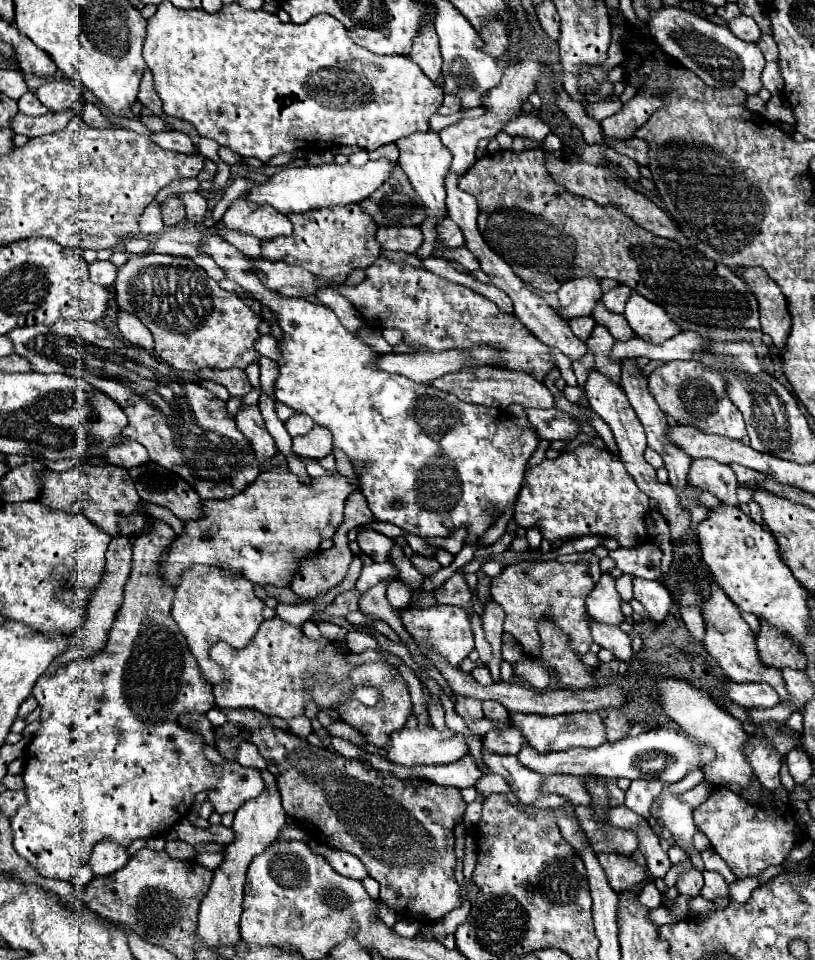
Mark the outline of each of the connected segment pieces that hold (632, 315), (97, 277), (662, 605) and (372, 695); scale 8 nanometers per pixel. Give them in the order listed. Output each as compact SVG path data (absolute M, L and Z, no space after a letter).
M638 292L630 294L624 316L638 338L650 340L654 344L660 344L680 332L680 328L668 318L668 314L658 304L646 300Z
M96 260L90 264L90 280L108 288L114 284L114 278L116 278L116 266L108 260Z
M634 576L634 598L648 610L650 620L662 622L672 606L670 592L658 580L644 580Z
M358 686L358 688L354 688L352 698L356 698L356 700L366 704L366 706L374 706L380 700L380 694L372 686Z

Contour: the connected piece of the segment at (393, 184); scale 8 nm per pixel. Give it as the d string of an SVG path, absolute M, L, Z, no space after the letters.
M398 164L392 166L392 176L368 196L368 200L360 202L360 208L368 212L380 228L420 226L424 220L420 198Z

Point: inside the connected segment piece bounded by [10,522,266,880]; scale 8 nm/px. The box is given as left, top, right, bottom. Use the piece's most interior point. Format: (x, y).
(110, 761)

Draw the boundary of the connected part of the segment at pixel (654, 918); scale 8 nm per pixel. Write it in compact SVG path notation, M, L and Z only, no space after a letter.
M665 906L651 910L649 912L649 919L659 927L676 921Z

